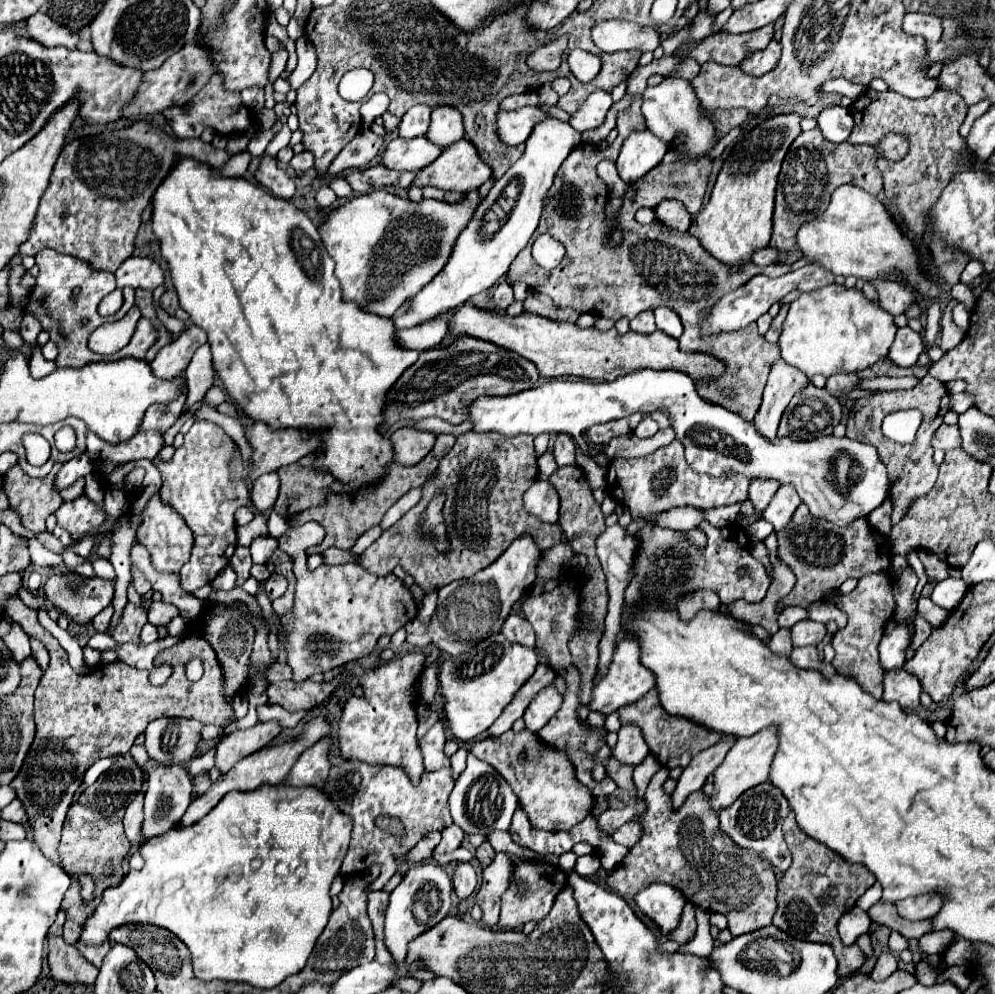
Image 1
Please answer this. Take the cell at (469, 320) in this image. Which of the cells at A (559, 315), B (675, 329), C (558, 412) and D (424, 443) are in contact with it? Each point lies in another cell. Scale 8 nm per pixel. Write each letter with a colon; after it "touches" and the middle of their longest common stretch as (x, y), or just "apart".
A: touches (549, 318)
B: touches (667, 334)
C: touches (650, 368)
D: apart

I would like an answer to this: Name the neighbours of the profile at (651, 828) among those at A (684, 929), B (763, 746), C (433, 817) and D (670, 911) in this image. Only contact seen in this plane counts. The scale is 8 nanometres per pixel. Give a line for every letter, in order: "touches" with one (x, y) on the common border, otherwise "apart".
A: touches (691, 902)
B: touches (710, 806)
C: apart
D: touches (665, 883)

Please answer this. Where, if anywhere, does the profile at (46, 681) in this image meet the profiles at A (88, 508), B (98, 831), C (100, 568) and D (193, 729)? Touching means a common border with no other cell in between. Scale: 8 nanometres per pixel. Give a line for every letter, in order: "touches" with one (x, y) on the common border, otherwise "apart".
A: apart
B: touches (61, 834)
C: apart
D: touches (174, 717)

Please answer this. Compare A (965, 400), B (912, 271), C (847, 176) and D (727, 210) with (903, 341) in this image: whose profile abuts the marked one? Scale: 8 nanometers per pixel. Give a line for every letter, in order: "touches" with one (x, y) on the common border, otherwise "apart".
A: apart
B: apart
C: apart
D: apart

